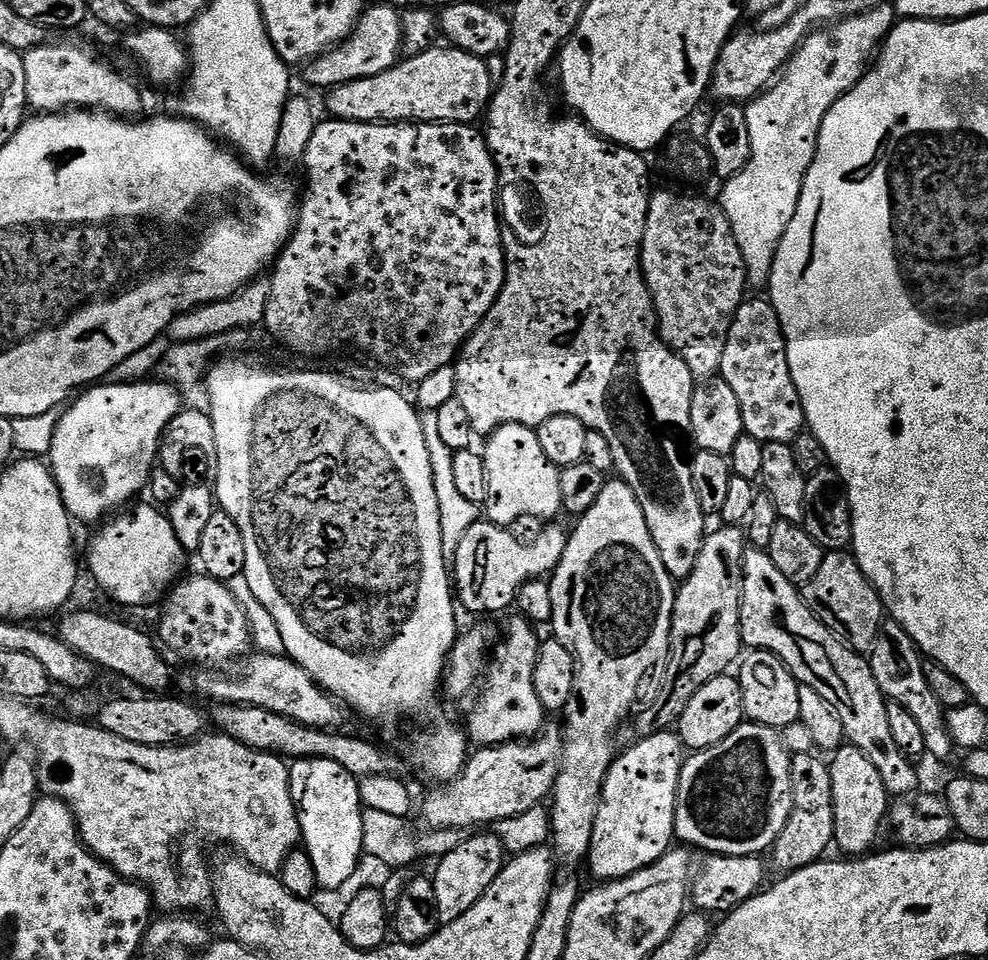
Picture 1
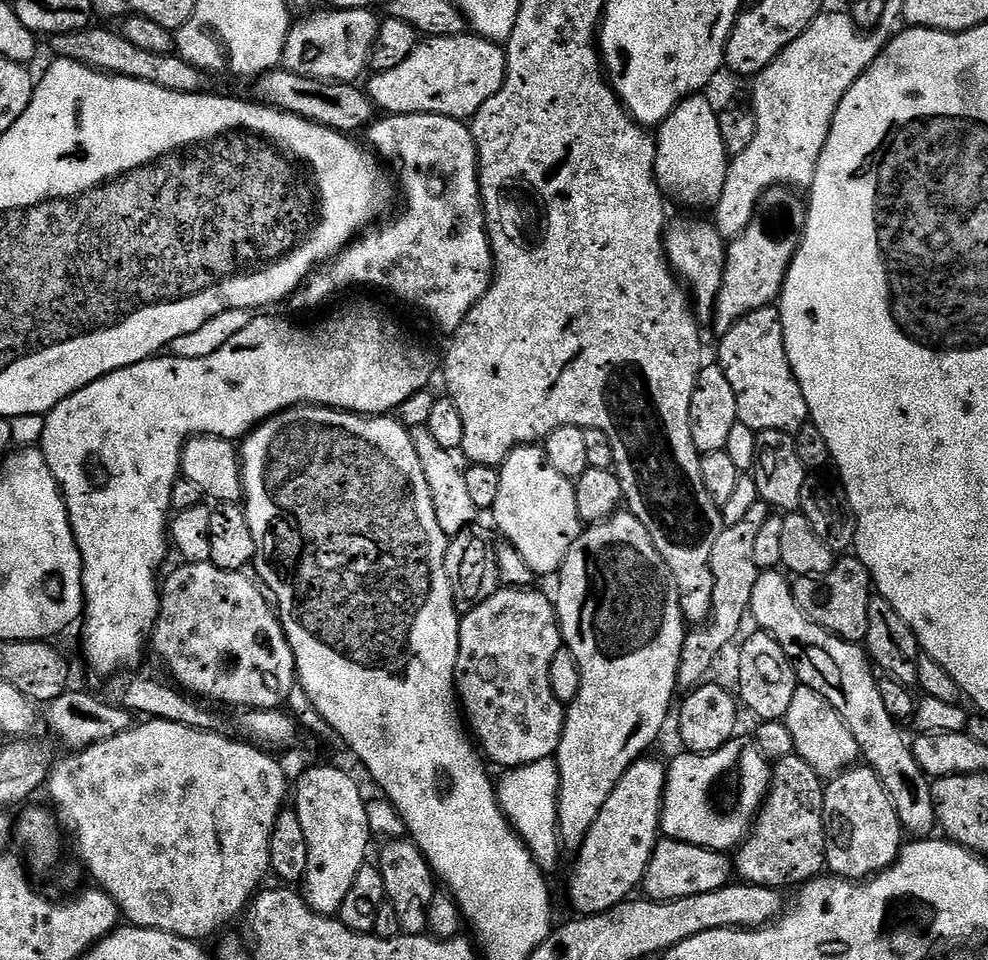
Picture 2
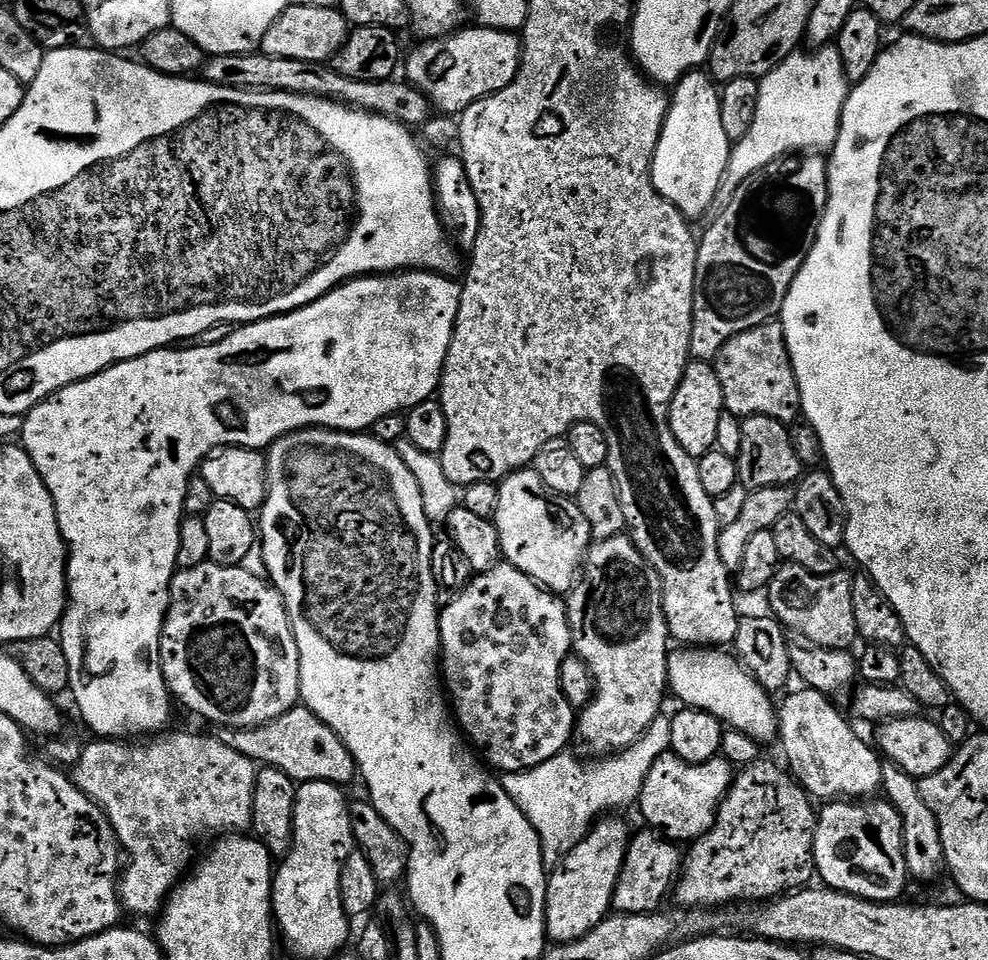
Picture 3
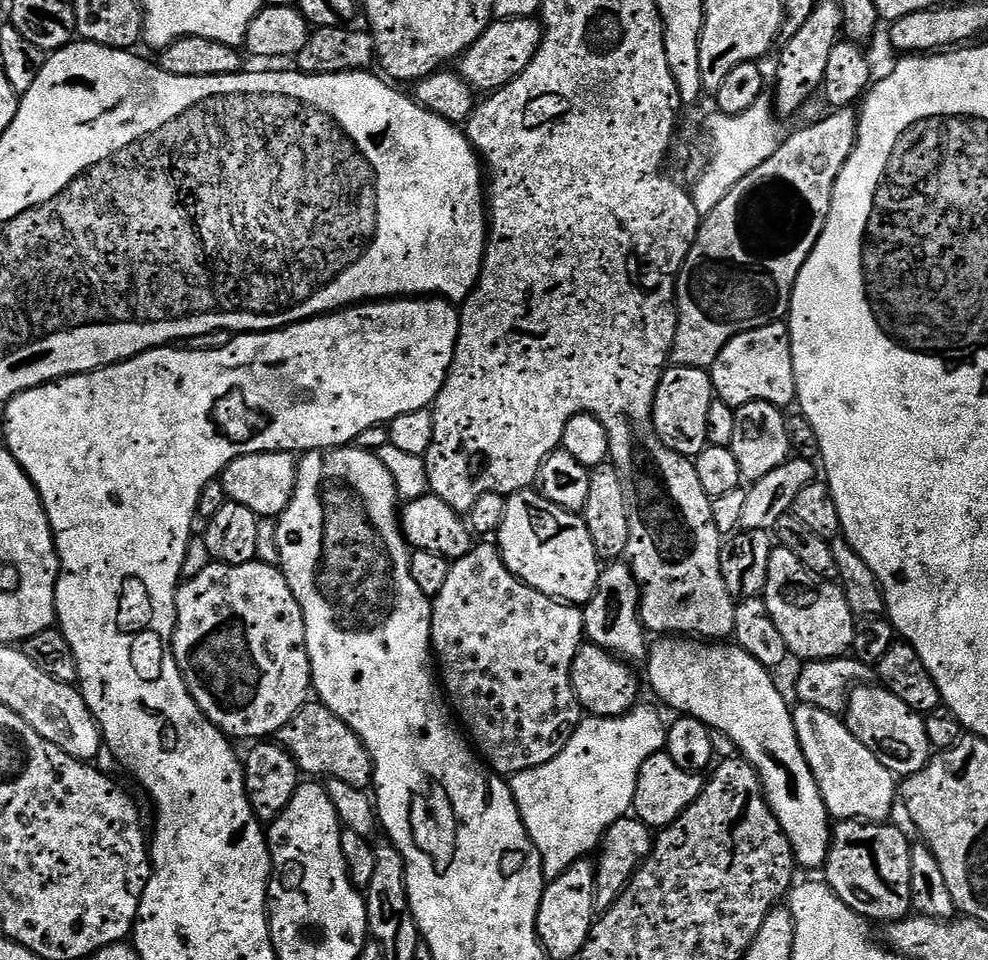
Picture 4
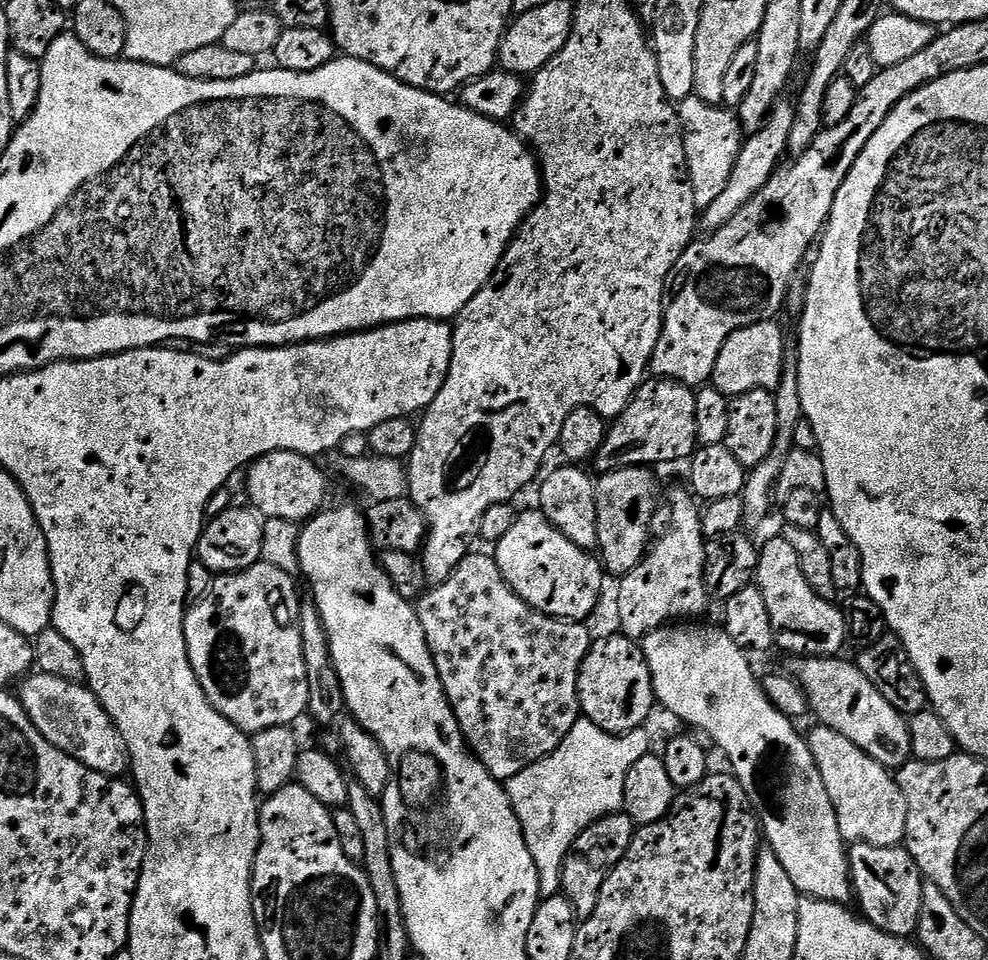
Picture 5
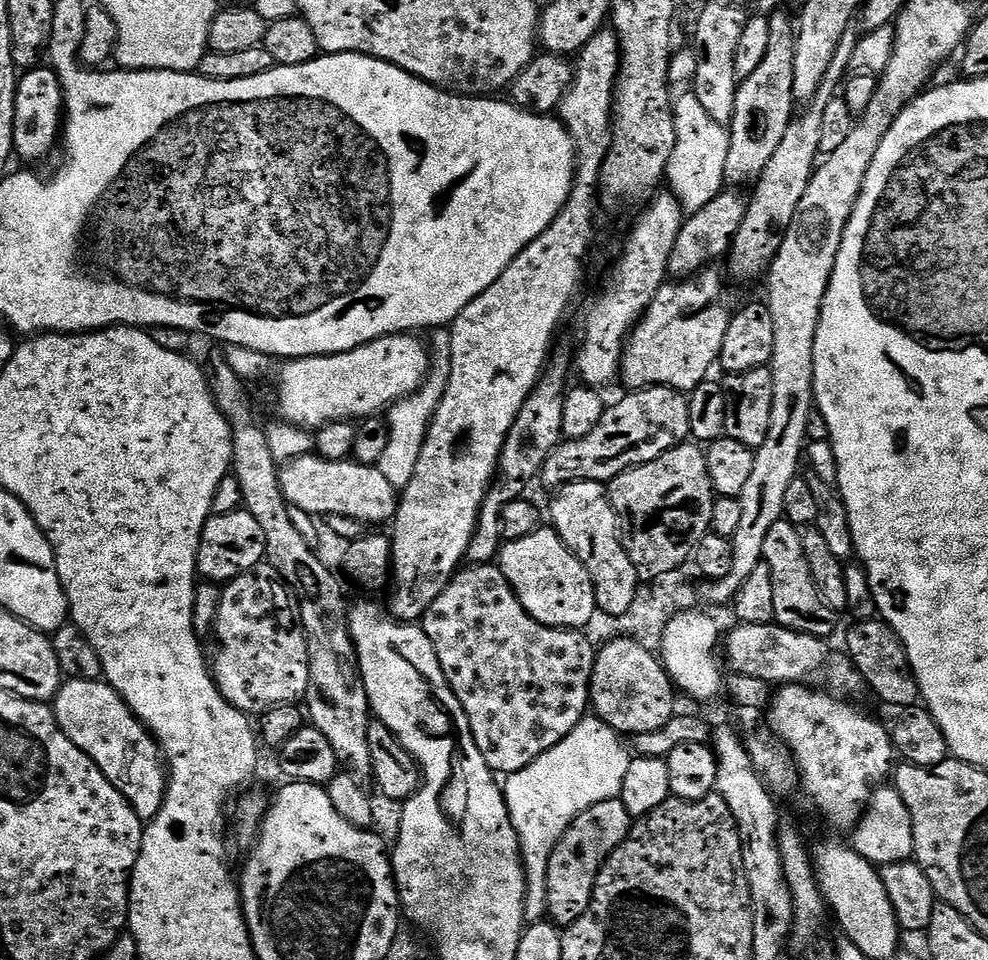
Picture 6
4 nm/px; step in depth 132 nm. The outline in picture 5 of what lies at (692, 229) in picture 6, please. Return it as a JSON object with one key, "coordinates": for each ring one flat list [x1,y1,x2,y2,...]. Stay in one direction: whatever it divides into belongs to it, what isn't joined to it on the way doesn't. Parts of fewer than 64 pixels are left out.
{"coordinates":[[791,99,777,100,770,114,764,119,762,130,751,133,741,143,740,153,734,162,734,170,730,174,730,182,726,182,722,194,718,194,718,198,714,198,710,206,702,209,698,224,705,233,711,234,726,226,726,222,730,222,730,218,734,218,734,214,738,214,738,210,742,210,742,206,746,206,746,202,750,202,750,198,754,198,754,194,758,194,758,190,762,190,762,186,766,186,766,182,774,175,776,169,781,167,785,159,783,156,788,152,790,129,794,126,795,113,796,106]]}

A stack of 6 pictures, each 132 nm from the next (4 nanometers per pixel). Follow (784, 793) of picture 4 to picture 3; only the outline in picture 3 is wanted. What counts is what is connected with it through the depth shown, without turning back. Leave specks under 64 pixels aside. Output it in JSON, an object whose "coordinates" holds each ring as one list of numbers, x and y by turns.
{"coordinates":[[680,646,668,653,668,687,681,705,697,708,718,717,728,728,736,728,752,740,775,741,778,736,778,712,772,708,773,697,745,669,743,663,731,651,717,650,707,646]]}

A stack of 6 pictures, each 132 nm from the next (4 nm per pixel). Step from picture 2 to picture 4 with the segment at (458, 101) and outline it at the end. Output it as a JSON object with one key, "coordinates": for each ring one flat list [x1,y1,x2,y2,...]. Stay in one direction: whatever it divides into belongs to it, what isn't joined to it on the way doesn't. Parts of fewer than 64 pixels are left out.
{"coordinates":[[530,16,513,20,493,19,482,38,478,38,478,42,474,42,474,46,467,48,460,57,458,73,472,89,491,94,498,88,505,88,514,78,518,78,518,74,526,71,543,43,544,29,539,19]]}

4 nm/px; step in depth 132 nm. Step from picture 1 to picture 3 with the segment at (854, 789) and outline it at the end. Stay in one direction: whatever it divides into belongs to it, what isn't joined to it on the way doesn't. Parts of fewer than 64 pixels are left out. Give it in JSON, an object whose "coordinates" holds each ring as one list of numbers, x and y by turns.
{"coordinates":[[864,798,859,802,828,802,819,809,814,834,815,875,820,876,827,887,836,892,854,894,875,904,890,904,901,899,904,887,910,884,904,843,902,842,902,818,896,807,884,798]]}

